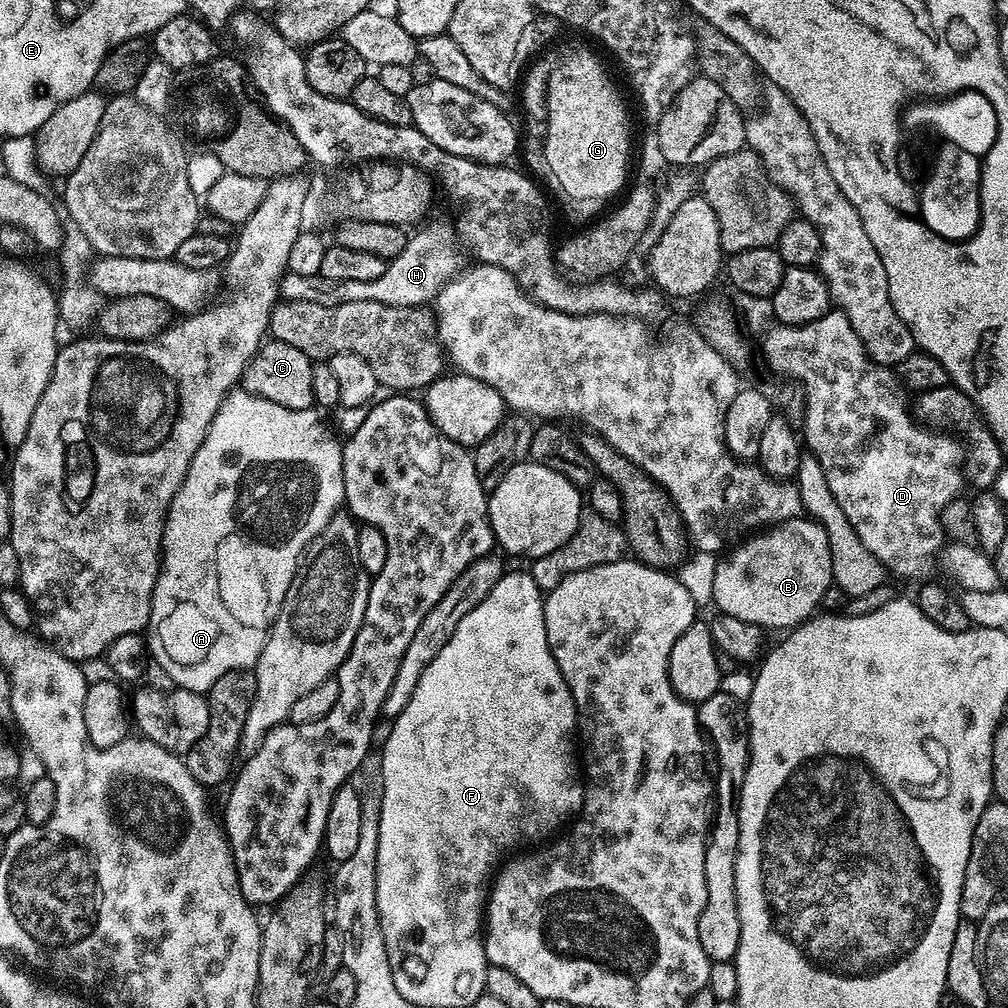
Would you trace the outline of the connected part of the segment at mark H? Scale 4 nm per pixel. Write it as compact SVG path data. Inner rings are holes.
M434 220L430 224L425 223L421 232L412 232L409 235L406 246L396 255L393 260L388 261L386 270L374 282L338 282L331 278L321 276L307 276L306 274L294 274L287 271L280 280L279 295L285 301L301 300L302 302L318 302L318 306L342 306L342 302L382 302L386 306L406 306L407 308L419 308L428 306L435 301L437 294L448 285L448 283L459 276L462 272L460 266L460 252L456 248L447 248L444 245L444 224L440 220Z

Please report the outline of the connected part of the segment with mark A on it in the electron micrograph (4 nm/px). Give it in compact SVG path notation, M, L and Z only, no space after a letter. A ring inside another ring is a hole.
M233 390L225 396L222 406L218 406L218 414L208 427L202 446L198 446L198 454L188 467L186 478L177 490L172 505L168 508L168 516L164 519L164 547L160 553L160 573L152 591L152 609L146 629L146 639L151 659L162 666L162 670L170 673L177 688L185 688L187 692L206 694L227 672L248 670L255 665L262 654L268 632L276 621L278 610L286 598L286 590L290 590L290 582L296 576L296 570L302 557L307 553L312 539L330 522L335 512L341 511L344 504L344 483L342 482L341 441L336 441L337 433L320 421L321 413L307 408L306 410L290 410L286 406L278 406L274 402L266 402L254 394L243 390Z

